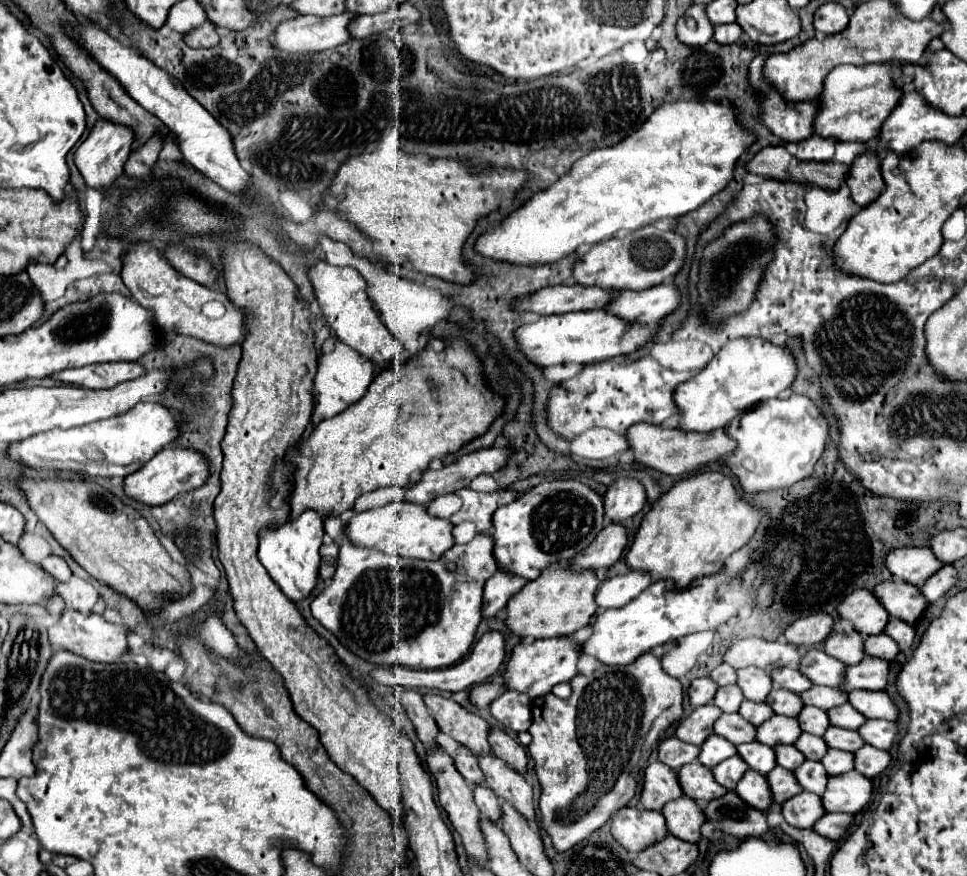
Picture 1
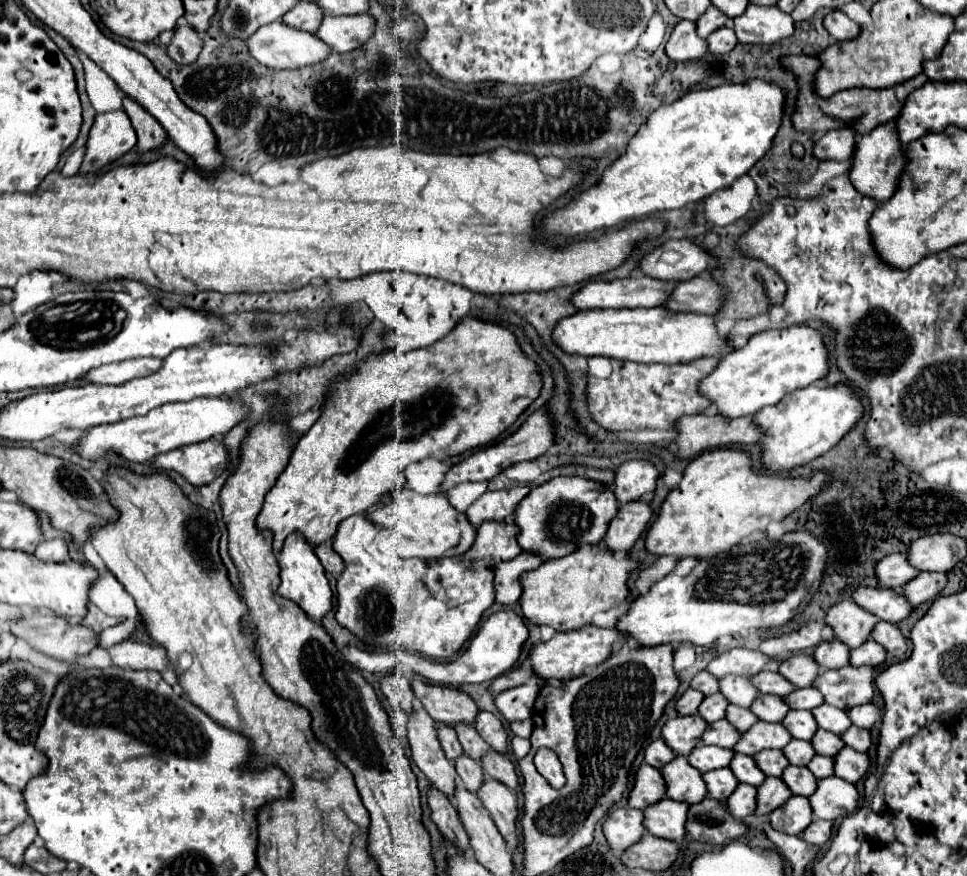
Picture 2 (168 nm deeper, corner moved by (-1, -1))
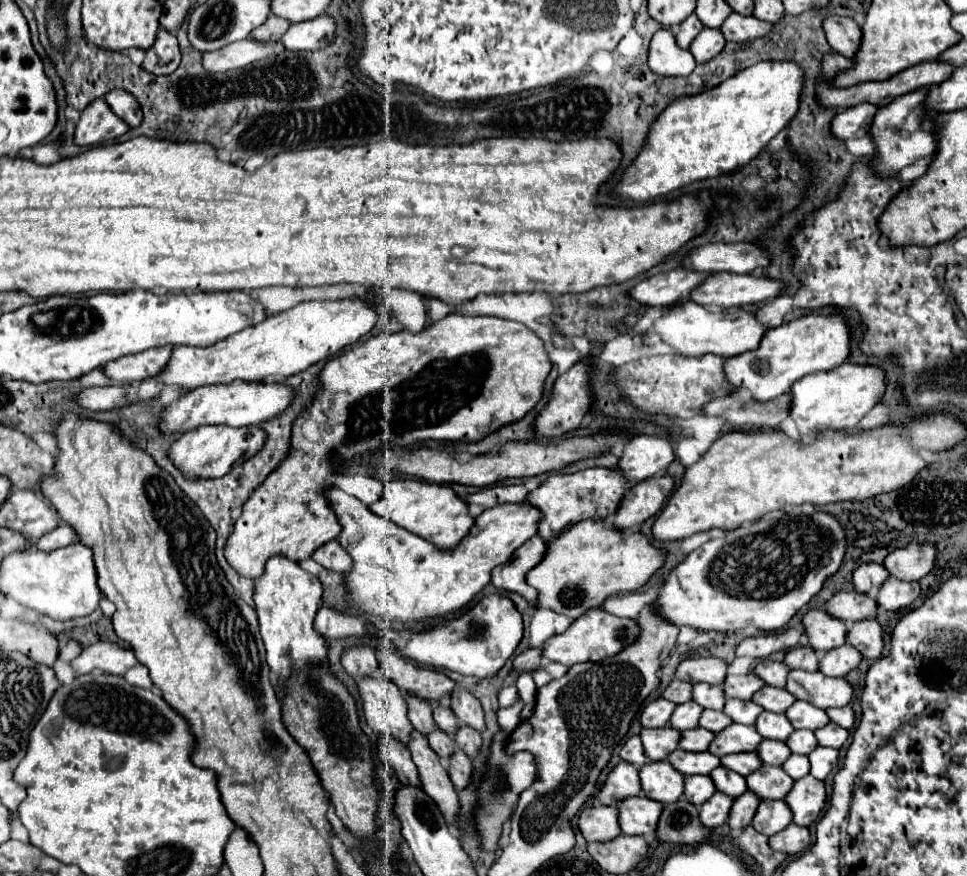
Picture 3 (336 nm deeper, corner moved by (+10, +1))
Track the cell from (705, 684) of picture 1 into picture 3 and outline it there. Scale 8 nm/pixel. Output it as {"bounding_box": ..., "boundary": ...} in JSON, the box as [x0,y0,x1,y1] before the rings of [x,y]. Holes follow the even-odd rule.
{"bounding_box":[641,700,675,728],"boundary":[[[653,700],[649,702],[641,712],[641,726],[643,728],[663,728],[669,722],[669,716],[673,714],[675,704],[669,704],[669,700]]]}

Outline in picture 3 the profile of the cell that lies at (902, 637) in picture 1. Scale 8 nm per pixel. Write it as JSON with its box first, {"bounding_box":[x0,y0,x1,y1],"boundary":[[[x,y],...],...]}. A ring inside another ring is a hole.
{"bounding_box":[847,618,883,660],"boundary":[[[875,618],[855,622],[847,630],[847,642],[859,650],[863,658],[877,660],[883,654],[883,630]]]}

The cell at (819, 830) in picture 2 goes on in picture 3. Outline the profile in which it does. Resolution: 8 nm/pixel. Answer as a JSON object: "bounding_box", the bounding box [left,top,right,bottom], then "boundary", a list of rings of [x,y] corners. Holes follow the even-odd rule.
{"bounding_box":[769,824,811,854],"boundary":[[[789,824],[785,830],[781,830],[779,834],[769,838],[769,846],[777,852],[785,852],[785,854],[801,854],[803,850],[807,850],[811,844],[811,834],[807,828],[797,828],[795,824]]]}

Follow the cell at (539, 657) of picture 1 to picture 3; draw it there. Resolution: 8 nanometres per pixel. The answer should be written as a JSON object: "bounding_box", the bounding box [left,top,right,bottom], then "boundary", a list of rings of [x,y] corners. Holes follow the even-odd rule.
{"bounding_box":[543,608,639,666],"boundary":[[[589,608],[583,616],[579,616],[563,634],[557,634],[549,638],[543,646],[543,656],[561,662],[565,666],[573,666],[577,662],[601,662],[605,658],[615,656],[629,644],[633,644],[639,638],[639,624],[631,618],[619,618],[613,614],[607,614],[601,608]]]}

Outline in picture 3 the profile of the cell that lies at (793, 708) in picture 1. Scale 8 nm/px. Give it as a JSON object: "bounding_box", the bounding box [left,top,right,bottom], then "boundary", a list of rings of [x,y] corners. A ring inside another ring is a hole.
{"bounding_box":[723,698,763,724],"boundary":[[[729,698],[725,702],[725,708],[723,712],[737,724],[755,724],[757,716],[763,712],[761,708],[755,708],[755,704],[751,700],[733,700]]]}

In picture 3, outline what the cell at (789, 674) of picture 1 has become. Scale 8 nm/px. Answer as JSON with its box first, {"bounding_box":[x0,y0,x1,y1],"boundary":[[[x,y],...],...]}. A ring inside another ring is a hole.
{"bounding_box":[723,676,765,700],"boundary":[[[727,676],[723,682],[723,692],[727,698],[737,698],[737,700],[749,700],[753,696],[753,692],[757,692],[757,688],[763,688],[765,684],[761,684],[761,680],[757,680],[757,676]]]}

